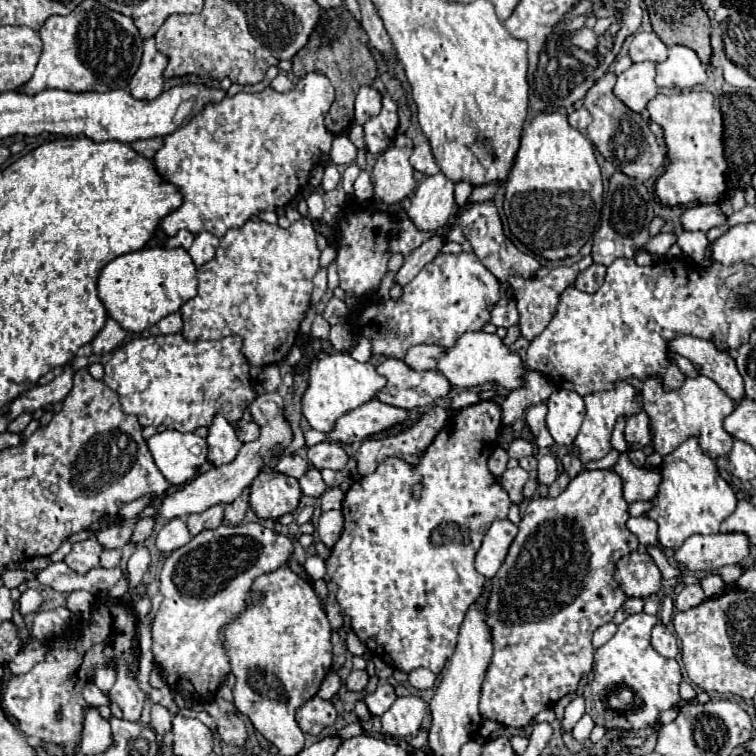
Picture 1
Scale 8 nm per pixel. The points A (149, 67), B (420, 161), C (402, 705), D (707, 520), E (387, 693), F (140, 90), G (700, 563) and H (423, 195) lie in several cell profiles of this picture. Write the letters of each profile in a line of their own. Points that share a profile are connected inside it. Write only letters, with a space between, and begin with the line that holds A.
A F
B
C
D
E
G
H

